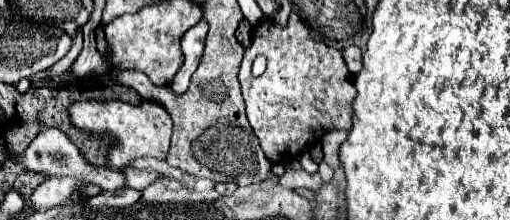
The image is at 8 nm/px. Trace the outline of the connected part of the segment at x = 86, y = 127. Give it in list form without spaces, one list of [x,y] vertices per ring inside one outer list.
[[[145,99],[140,105],[110,100],[108,102],[82,101],[73,103],[69,109],[70,121],[76,129],[86,133],[100,133],[114,139],[108,147],[108,165],[114,169],[128,167],[134,159],[156,157],[166,159],[172,135],[172,117],[166,108],[152,99]]]

